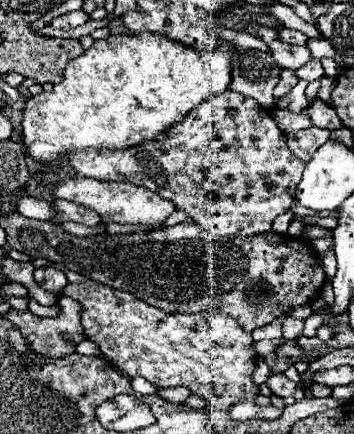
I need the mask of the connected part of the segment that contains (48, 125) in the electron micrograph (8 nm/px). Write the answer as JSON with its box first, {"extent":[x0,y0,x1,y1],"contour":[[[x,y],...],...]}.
{"extent":[22,33,234,167],"contour":[[[142,33],[136,37],[120,35],[96,41],[80,57],[72,59],[64,71],[62,83],[50,93],[38,93],[26,101],[22,117],[22,135],[28,155],[44,165],[58,167],[72,151],[82,149],[130,149],[144,141],[156,139],[170,125],[180,123],[188,111],[212,95],[224,93],[232,81],[230,59],[234,51],[216,49],[202,53],[176,43],[158,33]]]}

